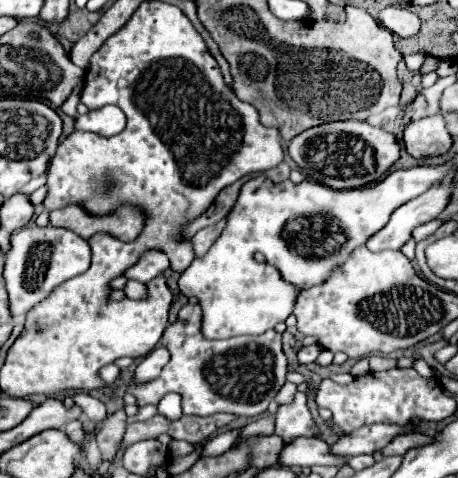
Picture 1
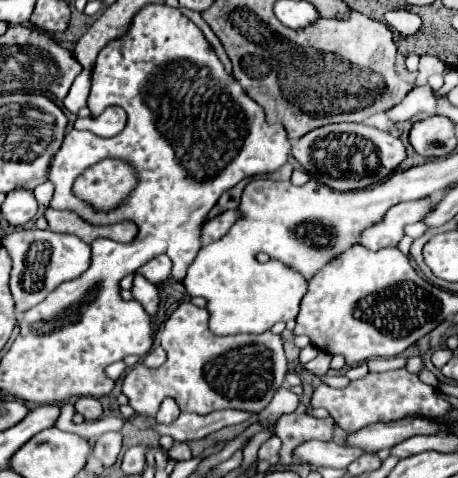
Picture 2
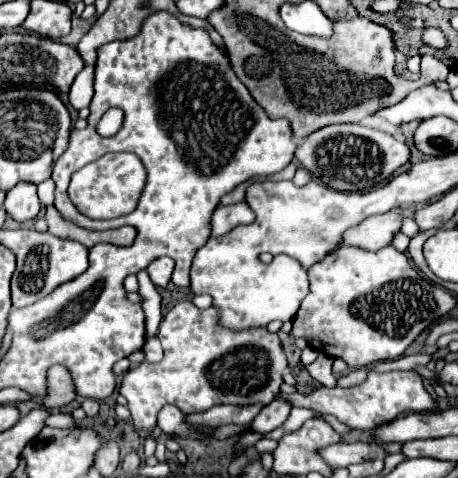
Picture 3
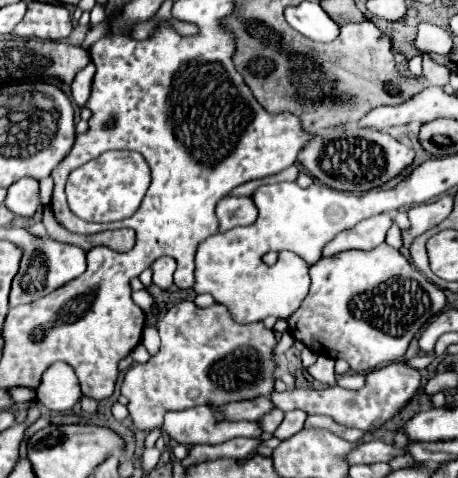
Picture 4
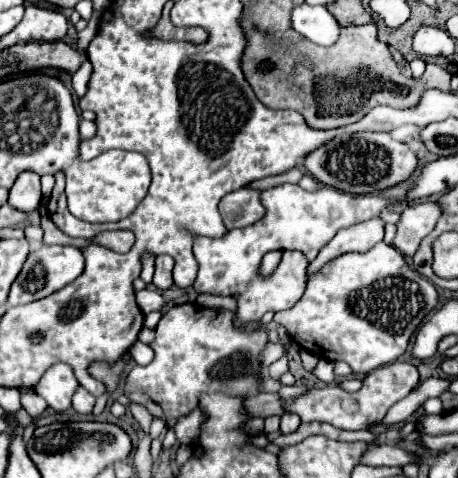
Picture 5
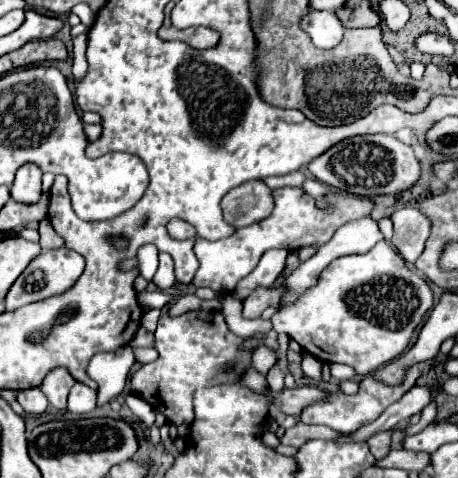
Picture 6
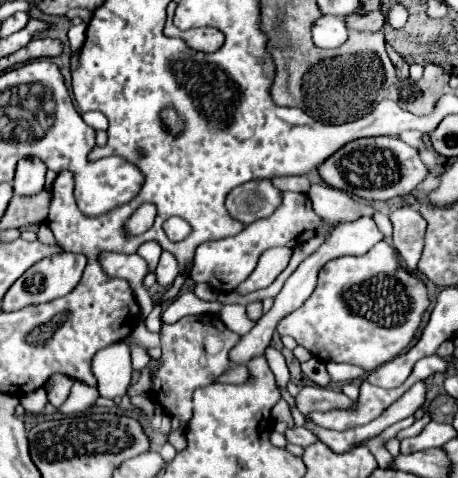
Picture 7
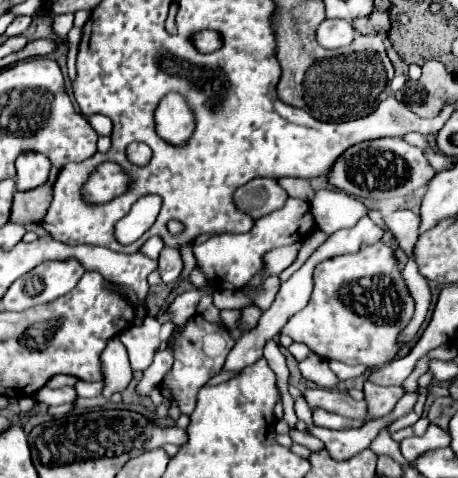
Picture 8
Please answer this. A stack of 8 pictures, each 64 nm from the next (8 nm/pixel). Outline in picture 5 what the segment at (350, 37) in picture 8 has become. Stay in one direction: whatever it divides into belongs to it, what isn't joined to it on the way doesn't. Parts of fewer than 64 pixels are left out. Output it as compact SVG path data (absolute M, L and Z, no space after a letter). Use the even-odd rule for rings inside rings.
M302 4L292 12L292 28L320 46L332 46L340 36L340 24L328 8Z

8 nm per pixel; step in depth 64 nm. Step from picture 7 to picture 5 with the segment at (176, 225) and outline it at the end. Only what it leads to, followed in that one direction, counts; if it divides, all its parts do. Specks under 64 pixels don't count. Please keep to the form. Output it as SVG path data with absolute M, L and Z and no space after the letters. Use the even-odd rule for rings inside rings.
M282 184L262 192L266 202L266 216L252 226L230 230L222 238L194 238L193 253L200 264L194 280L196 292L208 292L218 296L234 296L238 300L238 318L242 322L260 320L268 310L288 310L300 300L306 288L308 260L314 260L324 244L328 244L340 228L356 222L364 222L388 208L390 202L372 194L352 196L330 186L322 186L316 192L306 192L296 184ZM270 250L283 251L280 266L270 278L258 274L260 258Z

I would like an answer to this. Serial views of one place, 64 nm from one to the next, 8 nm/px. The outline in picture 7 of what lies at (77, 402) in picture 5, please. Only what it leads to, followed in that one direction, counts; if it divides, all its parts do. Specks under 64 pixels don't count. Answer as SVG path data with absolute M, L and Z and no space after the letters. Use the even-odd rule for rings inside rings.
M74 382L68 400L58 408L58 412L60 412L60 414L82 412L82 410L90 408L96 398L98 398L98 388L96 388L96 386L88 386L88 384L84 384L84 382Z

